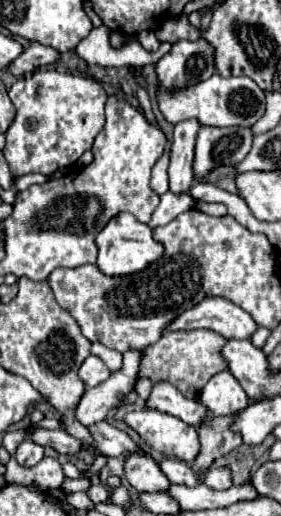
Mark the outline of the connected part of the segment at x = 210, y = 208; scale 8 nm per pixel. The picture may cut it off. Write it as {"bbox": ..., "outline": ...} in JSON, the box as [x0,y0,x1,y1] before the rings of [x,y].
{"bbox":[197,202,227,216],"outline":[[[199,202],[197,208],[205,214],[211,214],[211,216],[225,216],[227,214],[227,208],[223,204],[205,204],[205,202]]]}

